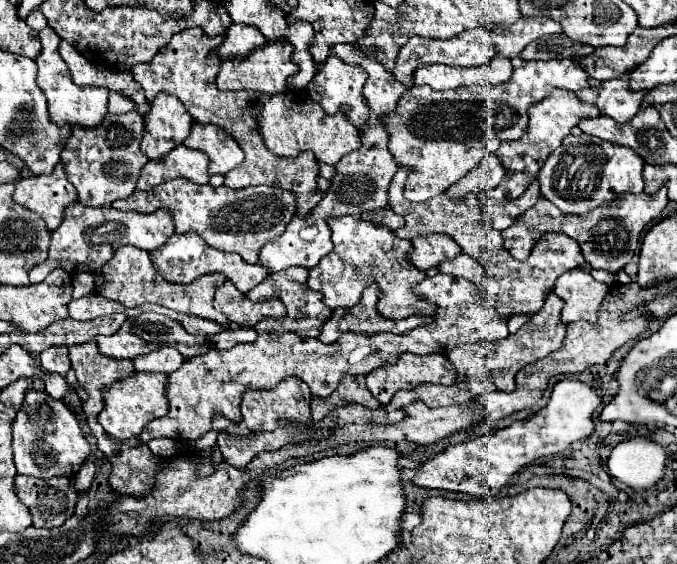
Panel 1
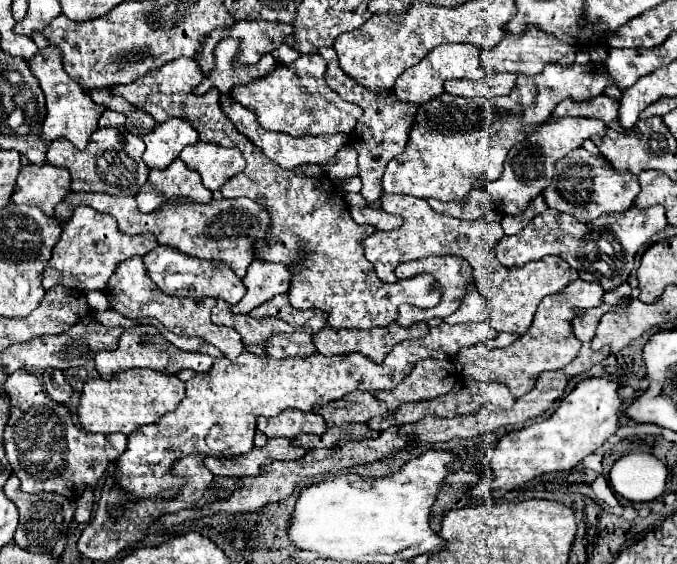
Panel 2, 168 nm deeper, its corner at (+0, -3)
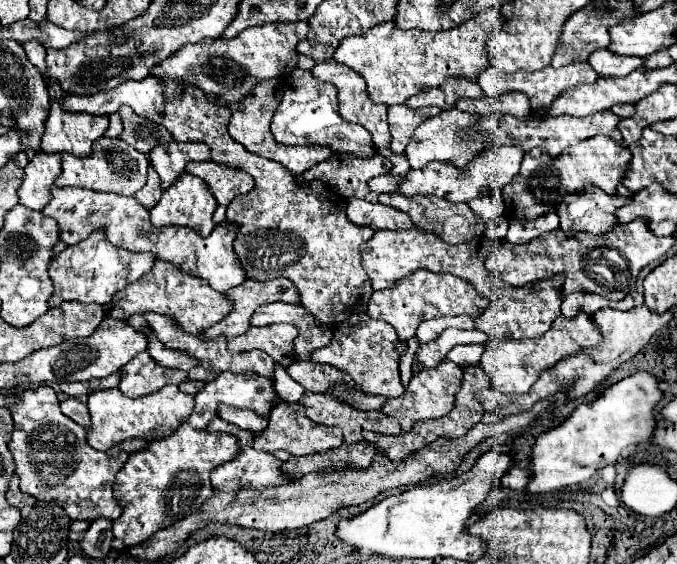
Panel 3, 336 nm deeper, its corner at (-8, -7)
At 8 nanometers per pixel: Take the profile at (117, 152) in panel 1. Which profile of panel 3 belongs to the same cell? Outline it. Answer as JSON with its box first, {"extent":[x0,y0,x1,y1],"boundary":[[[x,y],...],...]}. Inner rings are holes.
{"extent":[54,136,148,196],"boundary":[[[102,136],[92,146],[92,156],[88,156],[88,158],[62,154],[62,174],[54,180],[54,184],[90,188],[90,190],[100,190],[100,192],[116,192],[122,196],[134,196],[146,184],[146,170],[148,170],[148,158],[144,154],[132,150],[130,144],[120,142],[118,138]]]}

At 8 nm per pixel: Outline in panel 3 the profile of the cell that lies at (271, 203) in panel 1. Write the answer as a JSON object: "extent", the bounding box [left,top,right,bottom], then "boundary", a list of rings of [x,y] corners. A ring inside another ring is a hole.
{"extent":[42,188,244,292],"boundary":[[[50,188],[50,202],[42,208],[44,216],[50,216],[58,222],[60,228],[60,240],[68,246],[88,238],[94,230],[104,230],[108,242],[112,242],[118,248],[130,250],[130,252],[150,252],[158,260],[170,262],[176,268],[180,268],[184,274],[204,278],[208,284],[218,290],[226,292],[238,284],[244,282],[244,270],[236,264],[236,252],[234,252],[234,238],[236,238],[236,226],[234,224],[218,224],[210,236],[200,238],[192,228],[180,228],[180,226],[168,226],[168,228],[152,228],[148,210],[136,200],[112,192],[94,192],[86,188]]]}

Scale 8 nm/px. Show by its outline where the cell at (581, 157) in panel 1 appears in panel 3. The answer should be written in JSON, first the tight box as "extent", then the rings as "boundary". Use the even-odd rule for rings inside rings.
{"extent":[556,188,630,234],"boundary":[[[590,188],[586,194],[568,194],[564,196],[564,204],[556,208],[556,214],[560,216],[560,230],[566,234],[604,234],[616,226],[614,212],[628,200],[630,198],[608,196],[598,188]]]}

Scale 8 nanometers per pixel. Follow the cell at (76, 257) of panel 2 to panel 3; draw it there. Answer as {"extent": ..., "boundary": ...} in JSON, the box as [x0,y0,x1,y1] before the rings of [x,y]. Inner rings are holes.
{"extent":[48,232,154,306],"boundary":[[[92,232],[86,240],[80,244],[68,246],[60,256],[56,256],[50,266],[48,274],[54,284],[54,294],[50,298],[50,306],[58,306],[66,300],[78,300],[78,302],[94,302],[94,304],[108,304],[112,296],[126,288],[128,284],[136,282],[142,274],[146,274],[154,264],[154,256],[140,254],[140,252],[124,252],[122,248],[116,248],[108,244],[104,232]]]}

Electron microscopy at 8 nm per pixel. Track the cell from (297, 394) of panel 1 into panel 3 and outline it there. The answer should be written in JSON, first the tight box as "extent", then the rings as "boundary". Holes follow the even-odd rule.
{"extent":[254,404,342,456],"boundary":[[[276,404],[270,412],[270,422],[268,428],[258,434],[254,438],[254,448],[256,450],[264,450],[264,452],[274,452],[274,450],[286,450],[292,456],[308,456],[308,454],[316,454],[316,452],[328,452],[328,450],[336,450],[342,444],[342,436],[340,430],[332,428],[332,426],[322,426],[316,424],[312,420],[308,420],[304,416],[304,406],[300,404]]]}

